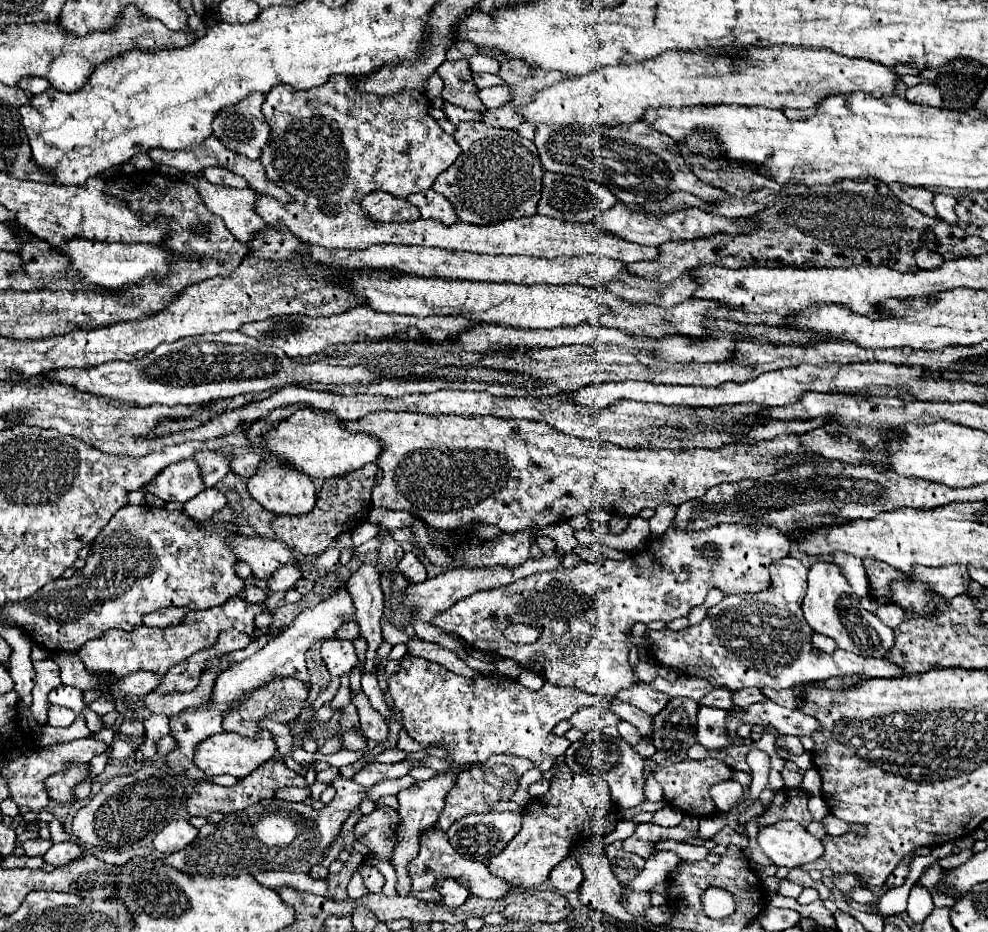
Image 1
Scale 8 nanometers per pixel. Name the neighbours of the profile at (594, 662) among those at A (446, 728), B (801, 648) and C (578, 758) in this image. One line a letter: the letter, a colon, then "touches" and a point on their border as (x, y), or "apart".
A: touches (563, 685)
B: touches (755, 592)
C: apart

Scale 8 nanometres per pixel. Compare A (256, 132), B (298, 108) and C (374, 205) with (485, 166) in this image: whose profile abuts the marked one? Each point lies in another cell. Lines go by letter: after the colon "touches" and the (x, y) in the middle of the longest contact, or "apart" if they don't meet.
A: apart
B: touches (495, 223)
C: apart

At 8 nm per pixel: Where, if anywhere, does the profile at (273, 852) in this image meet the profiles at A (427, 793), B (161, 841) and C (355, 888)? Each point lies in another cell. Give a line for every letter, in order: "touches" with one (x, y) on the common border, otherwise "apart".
A: touches (406, 788)
B: touches (186, 846)
C: apart

